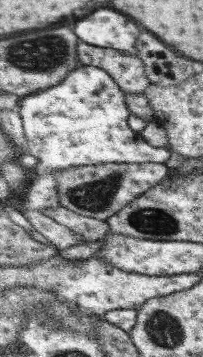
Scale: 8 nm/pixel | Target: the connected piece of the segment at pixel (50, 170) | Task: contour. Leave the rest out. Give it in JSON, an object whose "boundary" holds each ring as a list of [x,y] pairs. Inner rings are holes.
{"boundary":[[[80,65],[60,85],[23,97],[19,110],[24,121],[30,154],[40,161],[29,171],[31,183],[27,187],[27,193],[22,195],[19,206],[21,212],[26,210],[43,212],[50,207],[62,206],[57,181],[57,174],[61,173],[62,169],[72,169],[72,167],[82,165],[99,165],[100,163],[164,164],[172,158],[169,149],[153,147],[141,138],[138,132],[129,129],[127,118],[130,111],[126,106],[125,93],[107,72],[97,67]]]}

